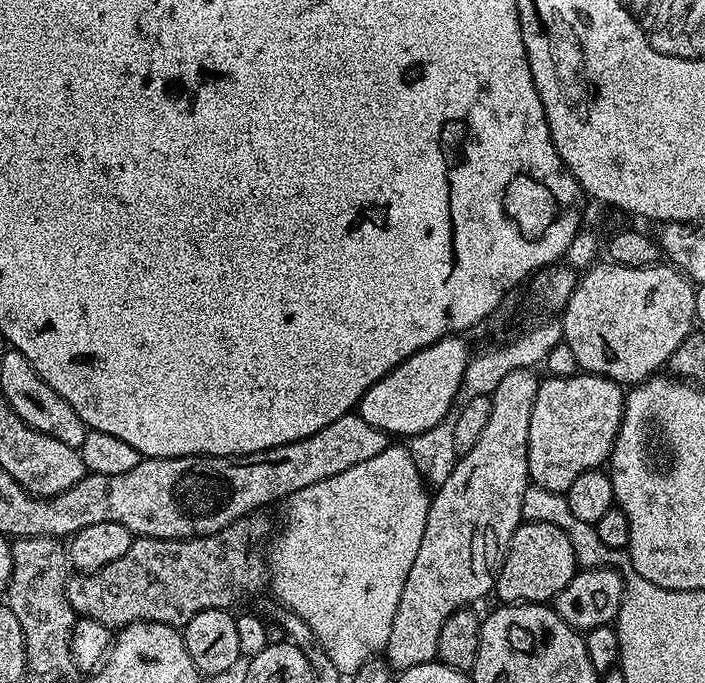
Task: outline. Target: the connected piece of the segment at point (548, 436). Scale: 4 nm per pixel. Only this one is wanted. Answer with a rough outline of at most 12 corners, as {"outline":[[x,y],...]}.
{"outline":[[541,379],[528,479],[567,493],[611,457],[621,385]]}

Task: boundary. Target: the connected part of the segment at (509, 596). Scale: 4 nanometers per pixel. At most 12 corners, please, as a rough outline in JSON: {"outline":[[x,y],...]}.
{"outline":[[521,523],[494,581],[504,604],[551,601],[576,575],[556,524]]}

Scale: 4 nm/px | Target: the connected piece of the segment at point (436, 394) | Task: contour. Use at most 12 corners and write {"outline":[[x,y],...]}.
{"outline":[[459,335],[364,391],[359,416],[404,438],[442,422],[470,351]]}

